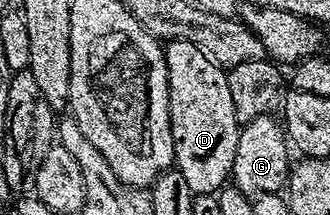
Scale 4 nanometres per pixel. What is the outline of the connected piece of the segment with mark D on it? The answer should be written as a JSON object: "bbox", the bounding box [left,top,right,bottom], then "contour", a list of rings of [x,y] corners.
{"bbox":[166,40,241,194],"contour":[[[185,40],[166,43],[169,80],[169,120],[173,132],[174,169],[185,176],[189,188],[197,194],[214,194],[231,177],[233,156],[241,123],[233,108],[227,71],[218,66],[200,46]]]}

